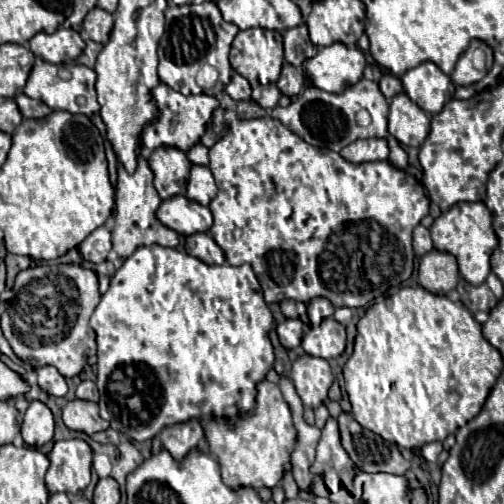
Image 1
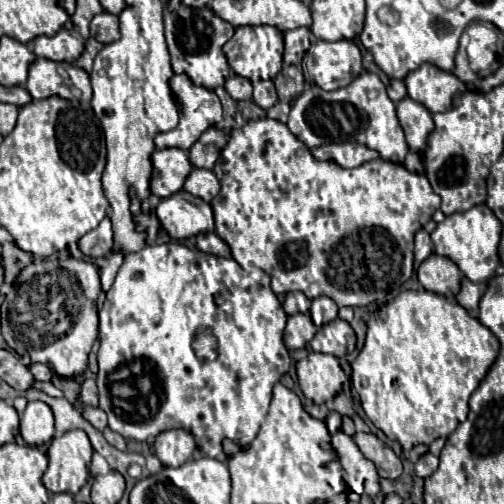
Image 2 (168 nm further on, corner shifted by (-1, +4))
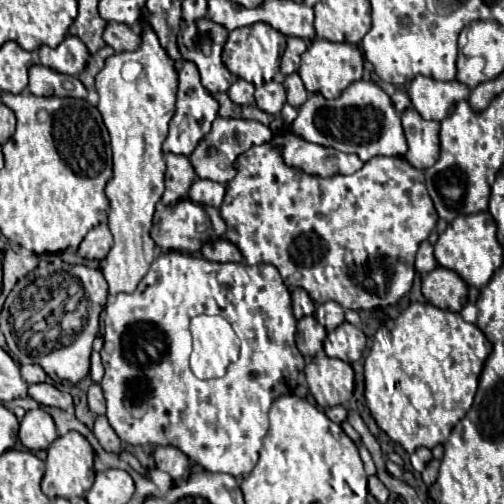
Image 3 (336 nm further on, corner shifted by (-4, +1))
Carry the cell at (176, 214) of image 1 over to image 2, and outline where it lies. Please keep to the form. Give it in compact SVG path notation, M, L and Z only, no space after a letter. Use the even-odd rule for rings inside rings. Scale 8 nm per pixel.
M181 190L177 192L175 196L169 196L169 198L163 198L157 208L155 208L163 228L167 230L169 236L173 238L191 238L191 236L197 236L199 232L213 232L215 230L215 224L213 224L213 210L207 202L203 202L201 198Z

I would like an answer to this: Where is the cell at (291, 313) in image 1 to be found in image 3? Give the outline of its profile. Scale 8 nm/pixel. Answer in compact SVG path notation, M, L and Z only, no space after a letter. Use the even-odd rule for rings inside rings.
M296 288L291 292L292 305L294 305L294 315L296 319L313 315L315 304L308 293L302 288Z

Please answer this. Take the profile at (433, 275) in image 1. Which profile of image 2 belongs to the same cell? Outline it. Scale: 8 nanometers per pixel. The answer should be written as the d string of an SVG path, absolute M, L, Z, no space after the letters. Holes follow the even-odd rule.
M431 254L417 268L417 276L419 276L421 286L429 292L437 292L447 298L453 298L459 292L461 272L459 272L457 264L445 256Z

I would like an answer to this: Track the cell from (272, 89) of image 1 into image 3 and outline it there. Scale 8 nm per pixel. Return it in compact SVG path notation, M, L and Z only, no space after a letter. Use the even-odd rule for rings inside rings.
M277 81L264 83L264 86L256 88L254 95L256 95L256 107L266 113L272 113L272 115L280 113L282 105L286 103L284 87Z

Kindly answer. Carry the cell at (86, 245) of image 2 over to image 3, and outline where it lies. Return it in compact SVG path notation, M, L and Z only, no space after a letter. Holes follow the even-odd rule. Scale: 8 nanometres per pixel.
M100 223L98 227L90 229L88 235L80 243L80 257L84 259L104 259L112 247L112 235L106 223Z

